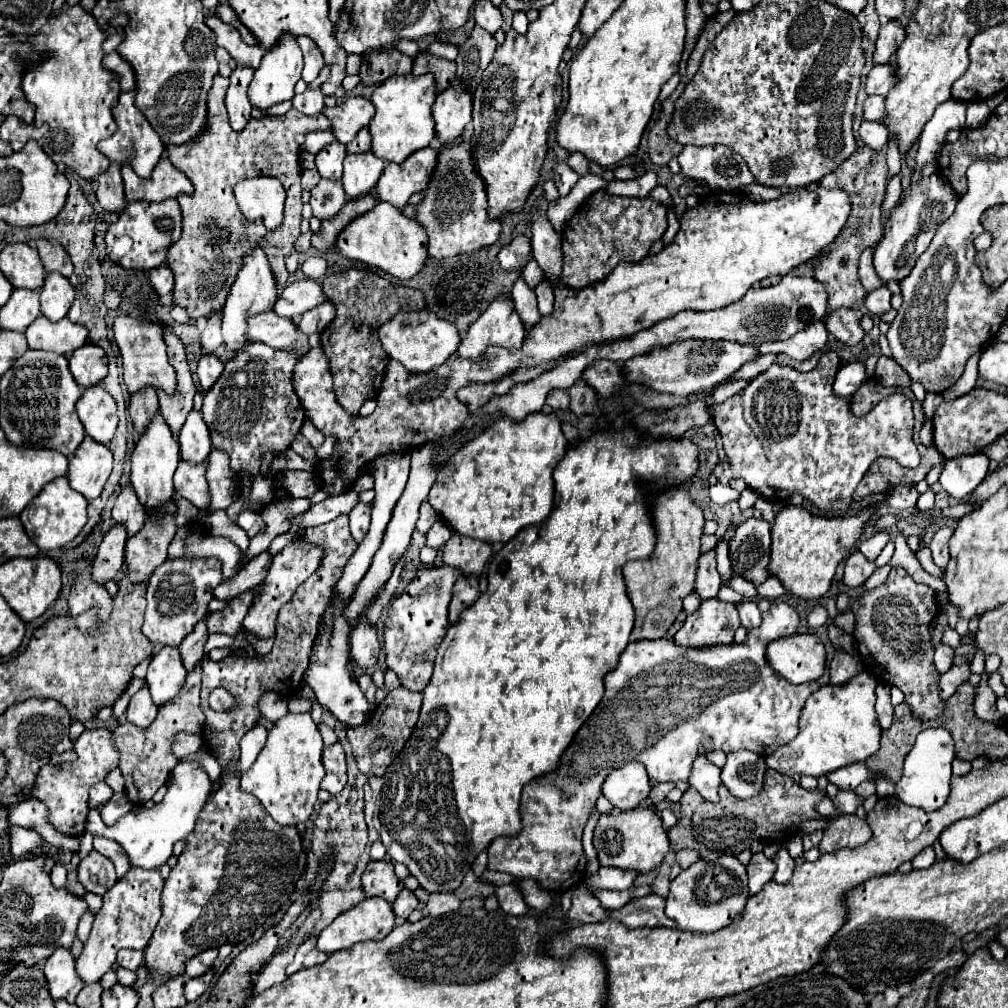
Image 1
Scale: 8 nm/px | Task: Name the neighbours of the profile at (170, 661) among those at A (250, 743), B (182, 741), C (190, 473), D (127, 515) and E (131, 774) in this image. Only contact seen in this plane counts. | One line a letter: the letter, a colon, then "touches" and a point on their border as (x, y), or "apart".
A: apart
B: apart
C: apart
D: apart
E: touches (178, 692)

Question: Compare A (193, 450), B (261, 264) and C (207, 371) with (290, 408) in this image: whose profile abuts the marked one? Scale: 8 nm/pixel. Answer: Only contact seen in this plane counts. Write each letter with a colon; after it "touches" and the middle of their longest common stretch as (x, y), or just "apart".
A: touches (208, 428)
B: touches (241, 349)
C: touches (216, 380)

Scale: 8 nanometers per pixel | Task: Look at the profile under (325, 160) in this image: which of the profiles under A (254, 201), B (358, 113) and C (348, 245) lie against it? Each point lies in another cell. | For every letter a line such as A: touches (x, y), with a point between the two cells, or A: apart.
A: apart
B: touches (340, 141)
C: apart

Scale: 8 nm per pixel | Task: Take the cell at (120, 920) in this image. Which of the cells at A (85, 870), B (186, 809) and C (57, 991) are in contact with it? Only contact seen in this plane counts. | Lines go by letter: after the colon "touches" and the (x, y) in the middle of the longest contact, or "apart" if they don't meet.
A: touches (109, 889)
B: touches (144, 867)
C: touches (78, 973)

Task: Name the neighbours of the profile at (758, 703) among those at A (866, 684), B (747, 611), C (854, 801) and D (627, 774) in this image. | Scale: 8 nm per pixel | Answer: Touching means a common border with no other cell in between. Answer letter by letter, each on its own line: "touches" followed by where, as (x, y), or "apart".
A: touches (798, 725)
B: touches (759, 625)
C: apart
D: touches (623, 765)

